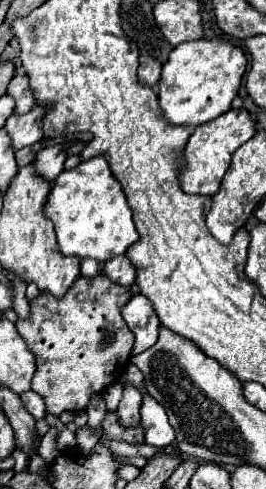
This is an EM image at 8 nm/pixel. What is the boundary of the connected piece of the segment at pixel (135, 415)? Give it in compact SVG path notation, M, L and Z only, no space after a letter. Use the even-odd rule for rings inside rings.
M123 386L123 398L117 406L117 414L123 426L137 426L141 420L141 392L133 390L133 386Z

